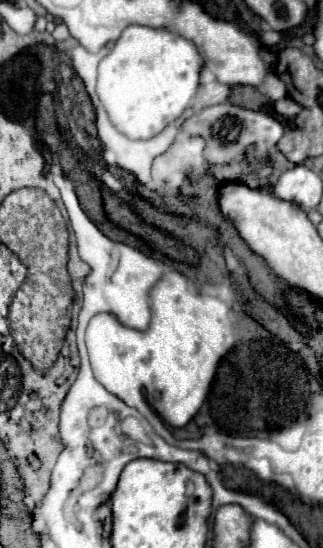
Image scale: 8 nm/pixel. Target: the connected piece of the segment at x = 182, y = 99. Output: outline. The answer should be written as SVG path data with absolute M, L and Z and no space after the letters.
M130 25L124 29L112 51L100 61L96 93L110 115L110 121L132 139L150 139L168 121L178 119L200 85L202 57L180 33Z

